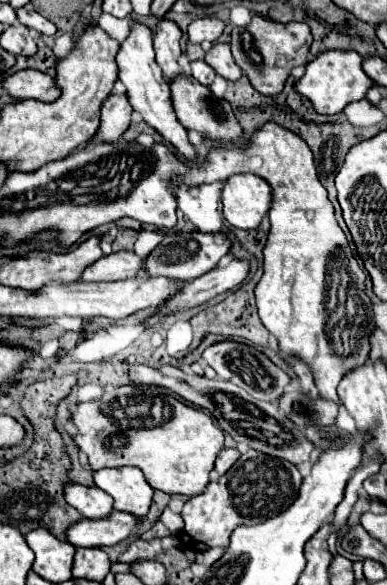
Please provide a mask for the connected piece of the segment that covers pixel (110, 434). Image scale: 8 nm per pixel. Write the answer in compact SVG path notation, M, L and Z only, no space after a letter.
M123 385L105 391L97 401L79 403L73 413L73 423L79 429L75 443L81 453L87 455L93 471L135 465L145 473L145 479L153 489L187 497L203 493L217 453L223 449L223 431L207 413L193 409L175 397L147 397L143 389L155 387Z

